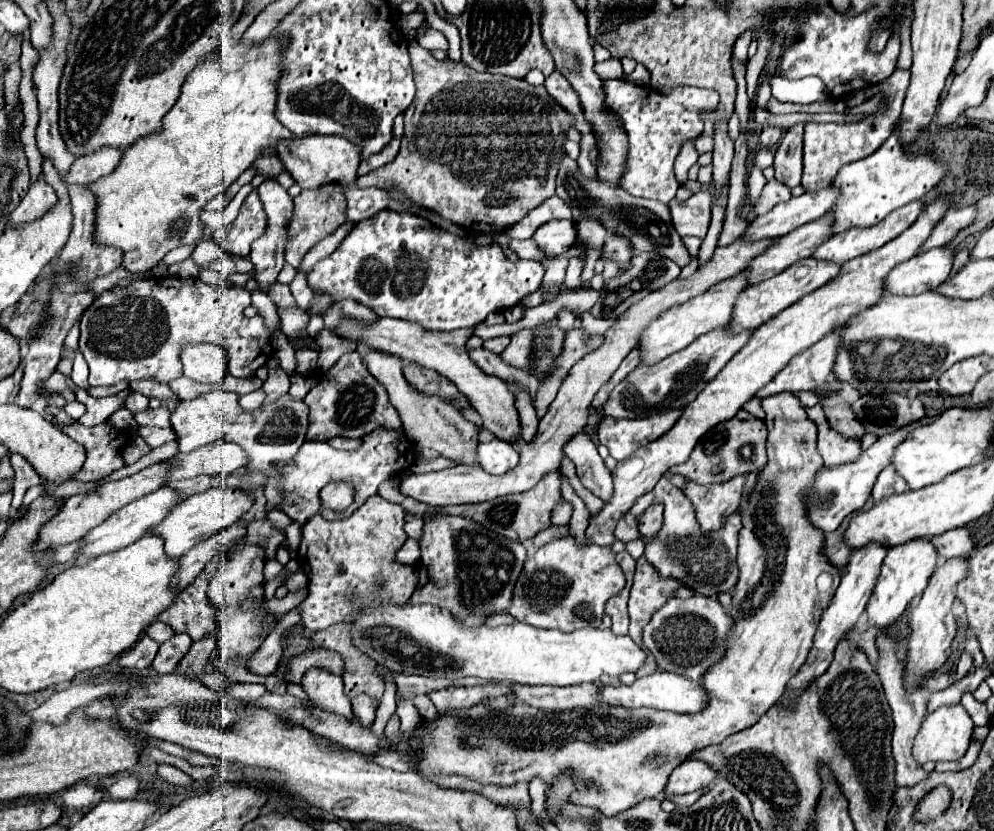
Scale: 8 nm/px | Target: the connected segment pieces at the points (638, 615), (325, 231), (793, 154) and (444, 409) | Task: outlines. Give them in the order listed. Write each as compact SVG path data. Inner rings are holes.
M638 558L628 602L632 640L638 640L640 644L642 628L648 624L652 614L662 608L664 602L676 596L676 590L680 586L682 582L670 576L660 576L660 572L656 572L656 568L650 562L646 562L646 558Z
M330 182L326 186L320 186L316 190L302 190L294 198L294 216L288 222L286 228L286 248L284 258L288 264L298 268L302 256L318 244L322 238L326 238L330 232L334 232L342 222L346 222L346 200L342 194L342 186L338 182Z
M804 124L792 126L776 150L774 178L786 184L788 188L798 186L802 180L802 132L804 132Z
M366 348L366 350L362 350L362 360L366 362L368 372L386 388L392 404L398 408L408 440L412 440L416 446L432 448L440 456L454 460L458 464L466 464L466 466L478 464L476 462L476 448L478 448L478 434L480 434L482 428L478 424L470 422L460 412L460 408L456 404L448 404L446 400L442 400L436 394L426 394L422 390L416 390L404 378L404 372L402 372L404 362L402 362L400 356Z

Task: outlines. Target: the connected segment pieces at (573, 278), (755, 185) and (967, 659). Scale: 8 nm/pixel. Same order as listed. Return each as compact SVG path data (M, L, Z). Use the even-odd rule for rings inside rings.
M572 258L568 268L566 268L566 286L580 286L580 272L582 264L578 264L578 258Z
M750 162L750 174L748 174L746 184L748 184L748 192L750 192L750 202L754 204L758 200L758 196L760 196L762 188L764 188L764 184L766 184L766 178L762 176L762 170L758 170L754 166L754 162Z
M963 652L956 668L956 674L958 674L958 678L964 678L964 676L968 676L968 674L970 674L970 670L972 670L972 666L972 657L969 655L969 653Z

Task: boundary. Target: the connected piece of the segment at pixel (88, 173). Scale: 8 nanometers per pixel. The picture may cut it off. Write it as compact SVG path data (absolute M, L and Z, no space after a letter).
M104 146L96 152L84 154L84 156L76 158L76 162L72 164L68 182L72 182L72 184L96 182L96 180L112 174L118 168L120 160L122 160L122 148L114 148L114 146Z

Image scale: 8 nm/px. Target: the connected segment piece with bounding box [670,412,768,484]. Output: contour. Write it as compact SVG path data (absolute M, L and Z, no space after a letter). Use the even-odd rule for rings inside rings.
M736 414L734 418L726 420L726 422L720 422L718 426L714 426L712 430L708 430L700 442L696 444L694 452L690 454L690 458L680 464L680 466L672 466L670 472L672 474L680 474L680 476L686 476L690 480L696 480L698 484L712 484L712 482L726 482L738 474L748 474L748 472L754 472L758 468L762 468L766 464L766 436L768 436L768 430L766 430L766 424L764 420L758 420L750 414ZM744 446L750 446L752 452L750 454L744 454L742 448ZM720 464L722 466L722 472L720 474L712 474L712 468Z

